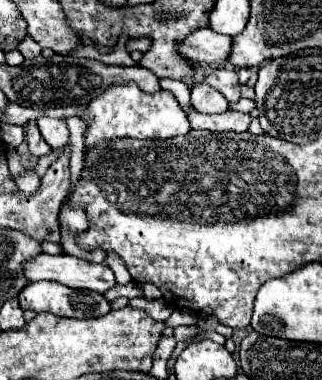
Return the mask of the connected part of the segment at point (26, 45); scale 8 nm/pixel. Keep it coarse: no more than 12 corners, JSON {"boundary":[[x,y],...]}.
{"boundary":[[29,36],[19,44],[25,58],[41,56],[41,46]]}

